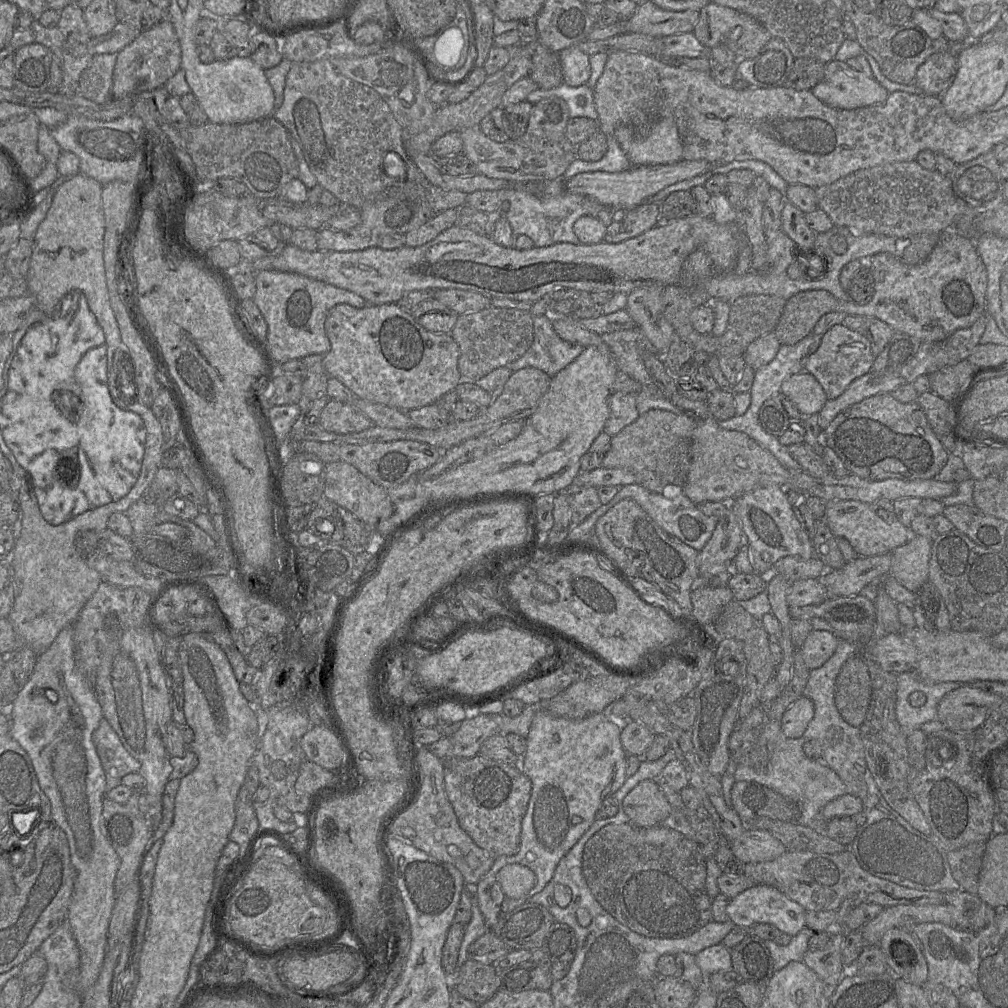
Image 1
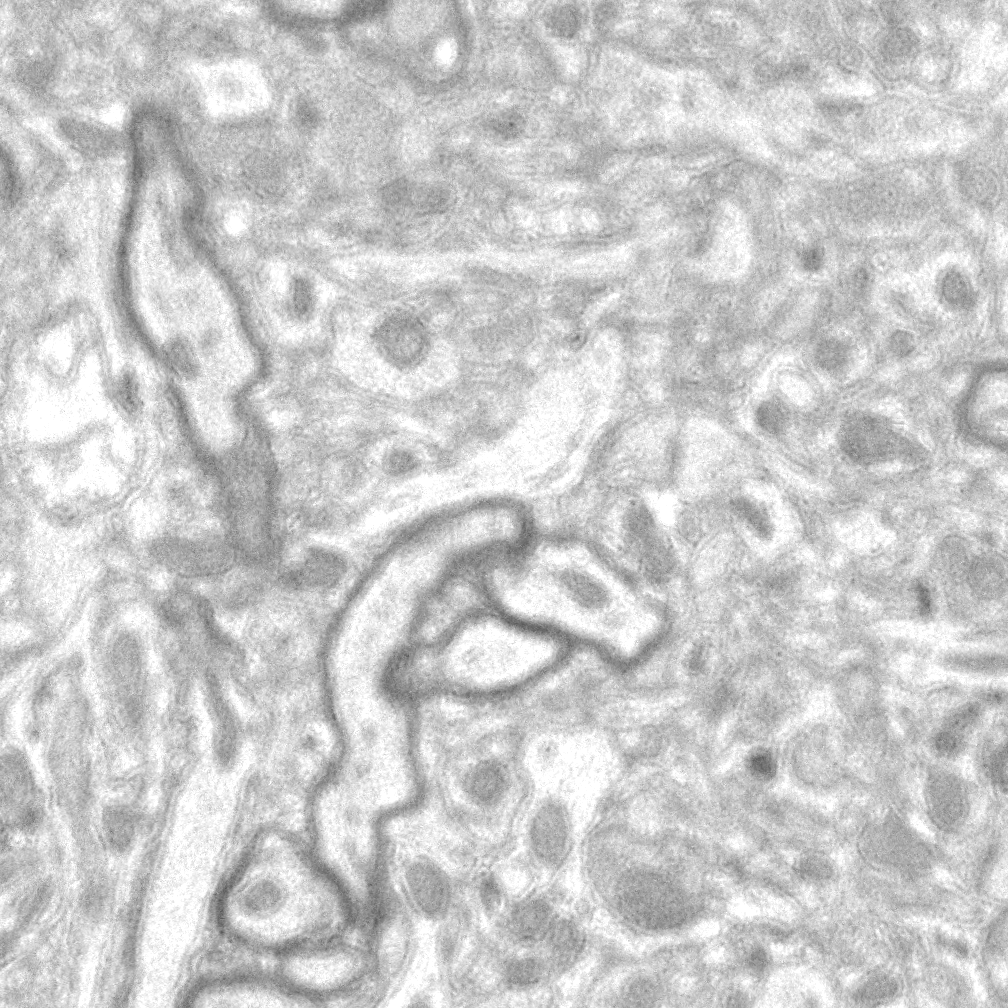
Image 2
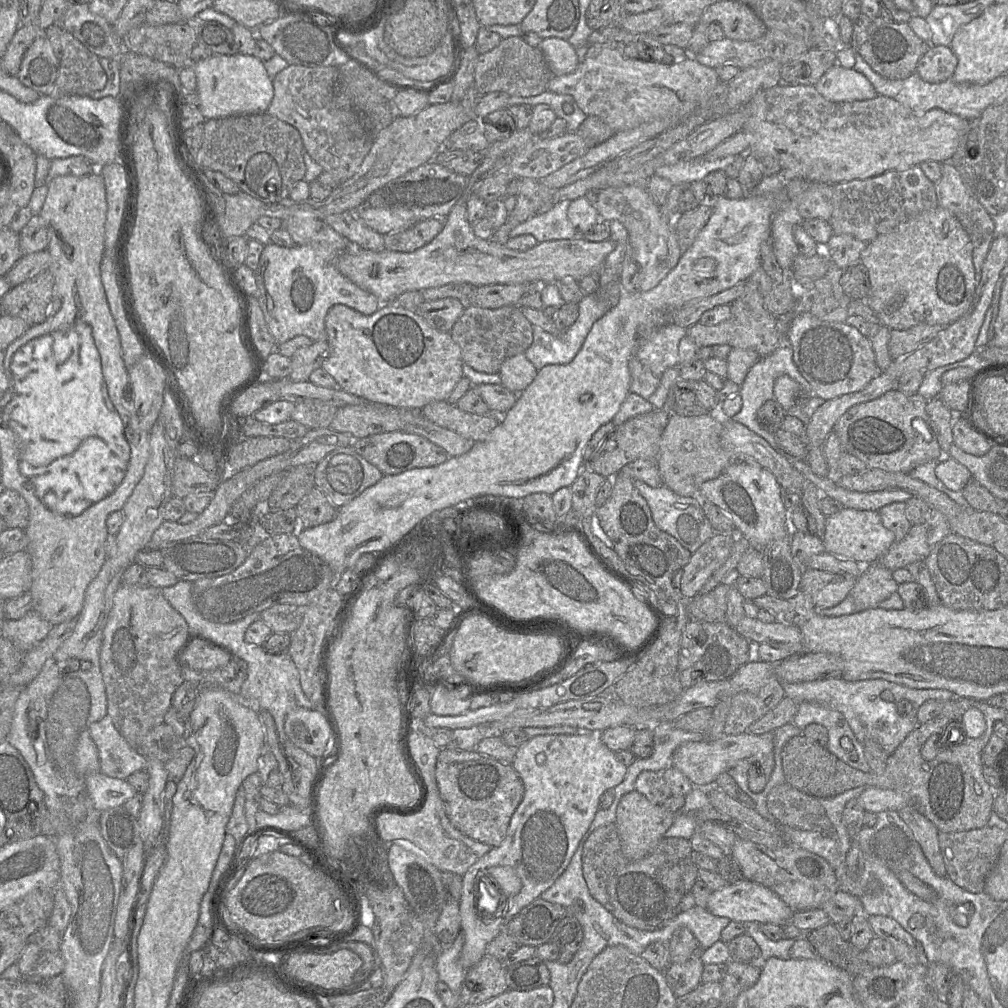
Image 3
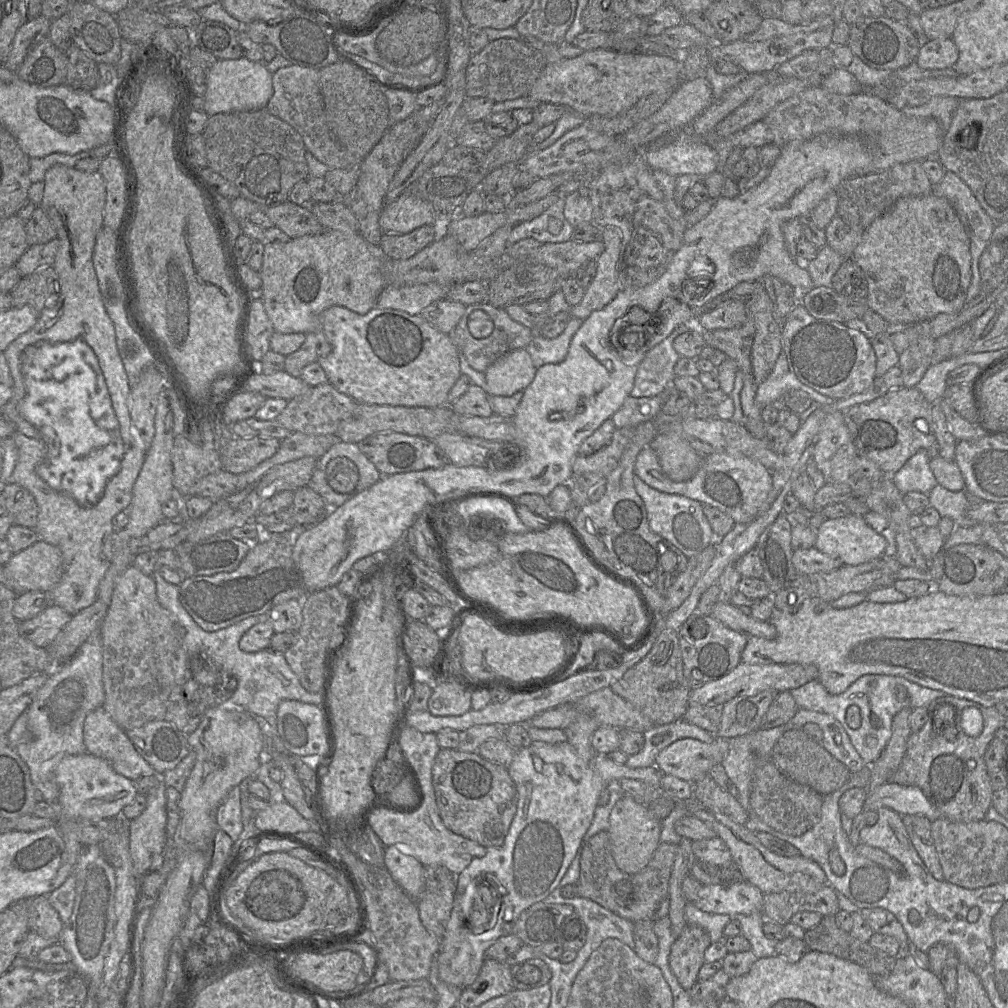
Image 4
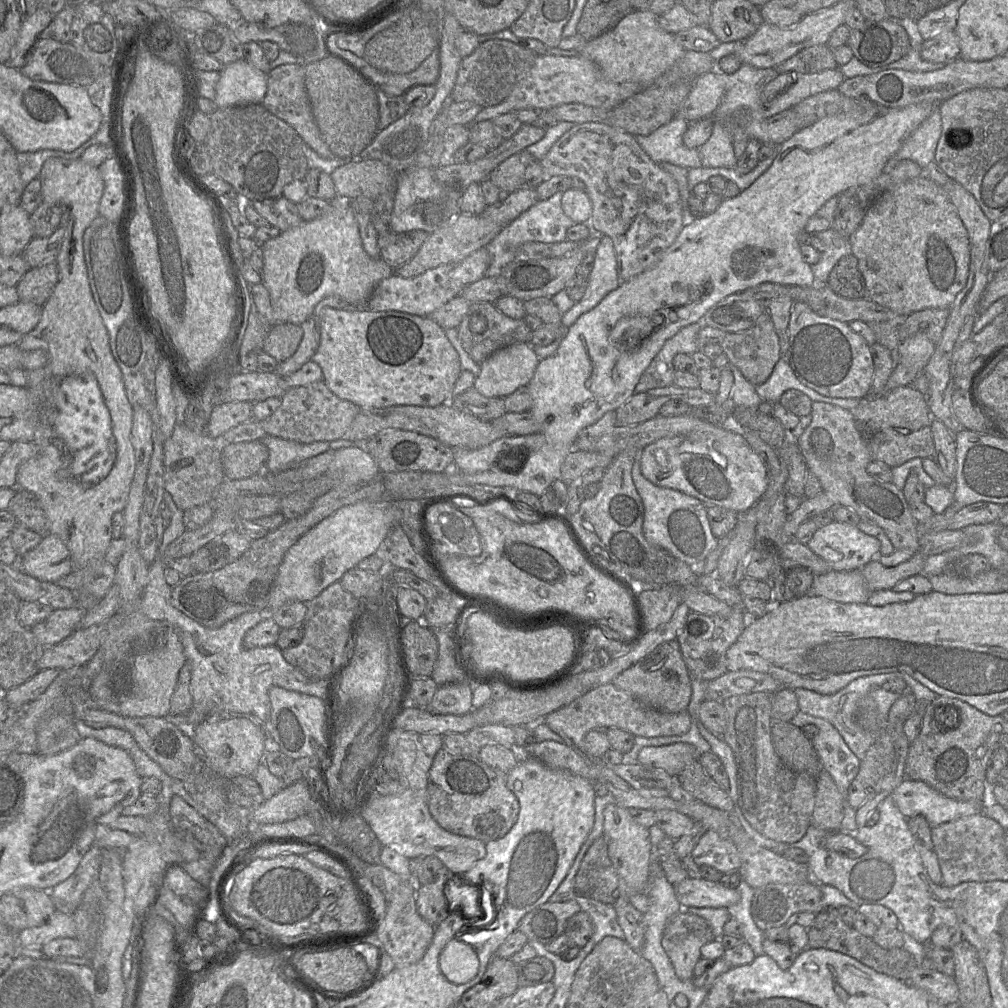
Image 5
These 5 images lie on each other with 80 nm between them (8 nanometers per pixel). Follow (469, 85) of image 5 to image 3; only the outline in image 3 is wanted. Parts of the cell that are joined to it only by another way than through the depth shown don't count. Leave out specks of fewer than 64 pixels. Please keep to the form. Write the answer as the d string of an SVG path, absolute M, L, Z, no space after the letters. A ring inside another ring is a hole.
M520 37L502 39L497 47L478 56L474 87L480 95L489 92L506 92L510 96L529 97L547 91L553 73L539 47L532 47Z

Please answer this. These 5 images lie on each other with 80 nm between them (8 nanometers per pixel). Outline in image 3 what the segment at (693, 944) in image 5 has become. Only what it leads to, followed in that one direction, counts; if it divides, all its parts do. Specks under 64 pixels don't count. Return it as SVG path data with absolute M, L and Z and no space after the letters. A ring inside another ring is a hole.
M701 950L686 962L670 963L664 974L669 987L678 999L684 998L702 983L703 968Z

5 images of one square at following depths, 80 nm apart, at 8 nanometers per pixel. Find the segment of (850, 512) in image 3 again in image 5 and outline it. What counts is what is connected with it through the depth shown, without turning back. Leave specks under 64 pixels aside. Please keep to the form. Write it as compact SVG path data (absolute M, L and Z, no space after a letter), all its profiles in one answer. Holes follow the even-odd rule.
M833 521L819 527L807 546L825 560L834 571L851 571L861 569L874 557L879 555L881 543L875 536L861 531L857 525Z

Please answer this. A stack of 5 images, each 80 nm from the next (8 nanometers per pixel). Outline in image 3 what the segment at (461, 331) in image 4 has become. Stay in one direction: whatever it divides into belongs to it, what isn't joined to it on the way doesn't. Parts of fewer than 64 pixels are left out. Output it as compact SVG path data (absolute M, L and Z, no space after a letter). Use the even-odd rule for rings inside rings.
M467 305L453 326L451 337L459 345L463 362L478 372L496 374L509 357L524 353L533 343L533 325L519 305L497 309Z

